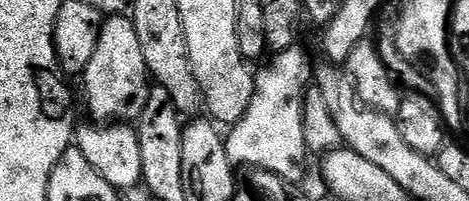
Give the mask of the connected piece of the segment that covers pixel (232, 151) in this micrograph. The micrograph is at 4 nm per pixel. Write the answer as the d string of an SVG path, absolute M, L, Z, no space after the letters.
M289 47L274 57L275 64L264 63L258 73L253 76L253 85L249 104L243 117L226 133L225 143L227 156L232 165L248 164L251 170L263 169L281 177L290 185L298 185L303 176L303 167L306 166L309 153L305 146L305 130L303 129L303 100L305 88L302 84L312 79L312 65L307 65L307 56L303 52L295 52L294 47Z

